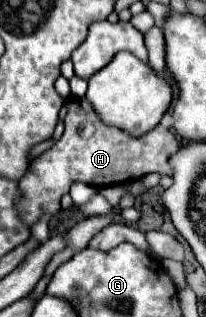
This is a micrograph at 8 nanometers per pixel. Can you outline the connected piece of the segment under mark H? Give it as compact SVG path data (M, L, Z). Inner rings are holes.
M70 96L66 100L66 120L64 134L50 150L30 162L28 172L20 180L20 190L24 198L18 202L20 216L26 224L34 224L42 214L56 214L60 210L60 198L72 186L72 182L86 182L90 186L114 186L122 182L138 180L150 172L160 172L170 176L168 158L180 148L174 132L164 126L156 126L142 136L130 136L128 132L108 126L94 112L92 104L84 98Z

